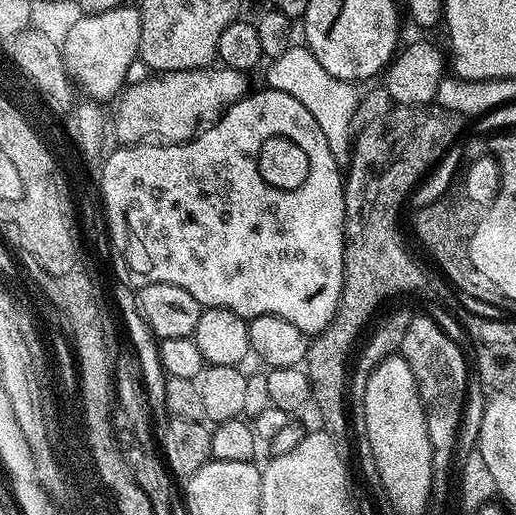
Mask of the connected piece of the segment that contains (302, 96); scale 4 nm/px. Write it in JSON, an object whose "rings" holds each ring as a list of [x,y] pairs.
{"rings":[[[292,45],[281,57],[270,60],[266,64],[266,86],[272,91],[289,93],[289,97],[301,101],[309,113],[313,113],[313,121],[321,125],[321,133],[329,141],[329,149],[337,161],[340,169],[346,168],[351,161],[351,148],[353,146],[353,130],[351,122],[355,119],[355,110],[359,107],[359,91],[354,82],[349,79],[338,79],[313,57],[313,53],[306,45]]]}

